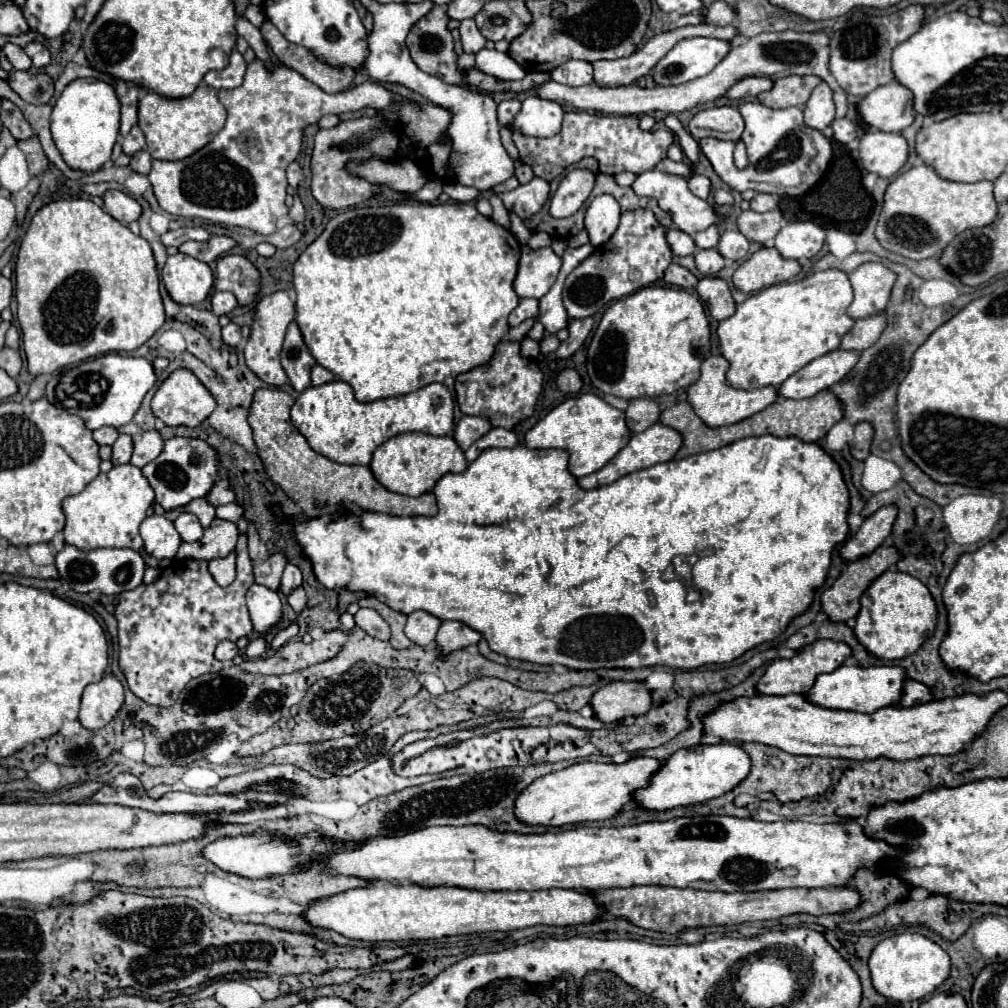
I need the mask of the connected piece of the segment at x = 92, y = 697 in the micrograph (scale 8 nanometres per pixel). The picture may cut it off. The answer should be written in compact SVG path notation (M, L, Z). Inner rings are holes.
M114 675L102 677L98 683L92 683L84 689L80 723L86 729L102 729L112 721L118 709L124 703L124 687Z

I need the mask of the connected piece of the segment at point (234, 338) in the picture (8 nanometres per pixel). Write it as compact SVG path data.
M228 323L226 327L222 327L222 339L226 345L230 347L236 347L240 343L240 327L236 323Z

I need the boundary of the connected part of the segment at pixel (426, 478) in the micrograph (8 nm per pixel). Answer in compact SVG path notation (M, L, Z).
M402 433L386 443L382 443L370 461L370 469L374 477L394 493L402 493L408 497L418 497L426 491L432 491L436 481L446 473L462 473L468 467L462 449L448 435L434 437L426 433Z

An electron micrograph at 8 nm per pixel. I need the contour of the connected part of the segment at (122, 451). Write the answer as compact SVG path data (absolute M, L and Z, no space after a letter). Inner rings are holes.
M120 435L116 443L112 445L112 465L122 465L128 463L132 457L132 439L130 435Z

